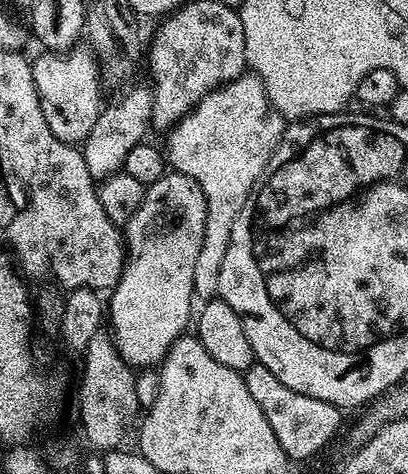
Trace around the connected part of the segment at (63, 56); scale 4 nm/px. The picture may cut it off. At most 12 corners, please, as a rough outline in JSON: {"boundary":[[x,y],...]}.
{"boundary":[[75,46],[31,61],[50,130],[79,145],[102,107],[100,66]]}

